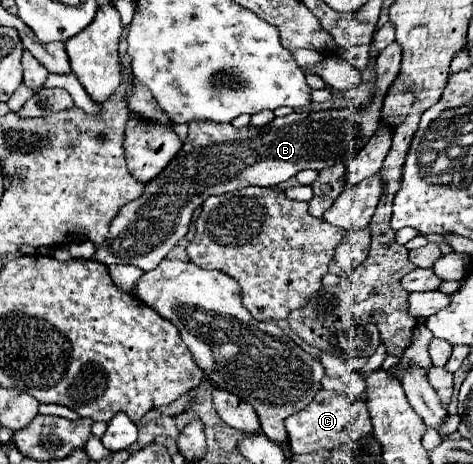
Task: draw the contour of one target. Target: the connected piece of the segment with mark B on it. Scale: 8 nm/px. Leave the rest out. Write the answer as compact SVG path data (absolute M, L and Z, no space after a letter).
M397 42L379 52L375 66L375 100L363 110L343 108L311 114L293 112L285 118L275 118L261 128L235 128L233 124L211 120L189 124L189 136L181 150L157 178L145 184L145 190L137 200L131 200L121 208L113 218L105 248L99 246L99 254L93 258L103 264L135 264L141 270L157 268L167 252L187 234L195 208L199 208L209 196L235 192L245 186L279 186L305 168L323 170L337 162L349 164L377 128L383 96L399 76L401 58L403 50Z

